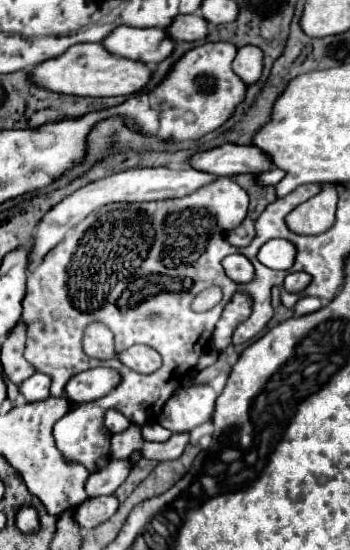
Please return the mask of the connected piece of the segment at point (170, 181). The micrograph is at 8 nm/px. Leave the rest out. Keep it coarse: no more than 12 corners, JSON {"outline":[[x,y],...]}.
{"outline":[[134,168],[86,184],[38,224],[32,264],[110,202],[186,196],[216,176]]}

